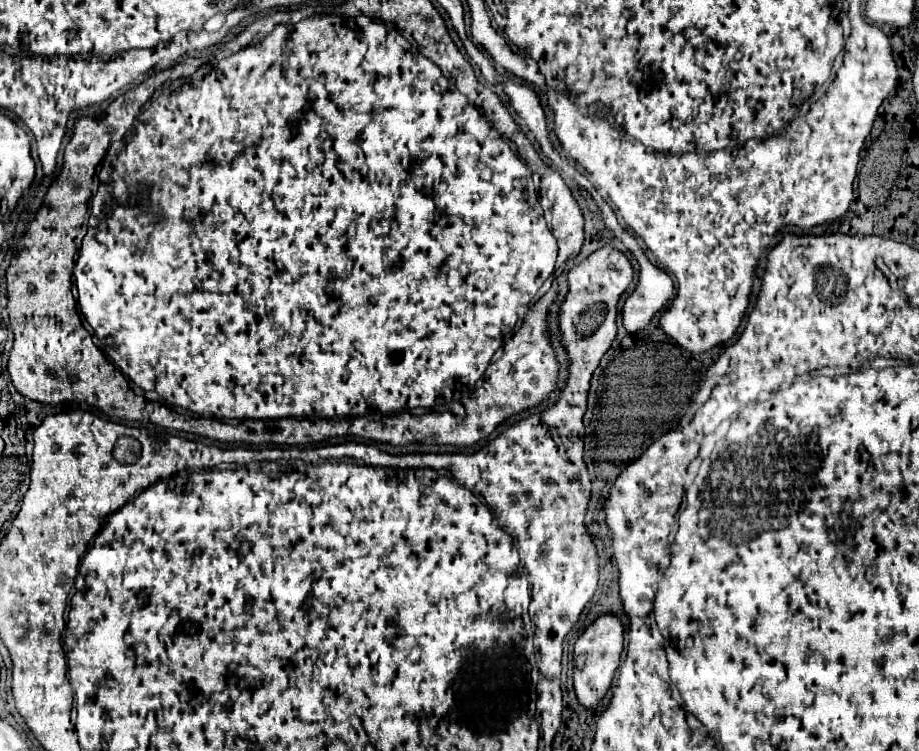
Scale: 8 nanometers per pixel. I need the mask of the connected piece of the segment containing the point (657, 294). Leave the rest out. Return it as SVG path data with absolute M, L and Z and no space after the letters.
M595 196L595 202L597 202L597 206L601 208L601 216L603 216L605 226L615 232L615 236L633 252L633 256L637 258L637 262L639 262L639 266L641 266L641 270L639 270L639 286L633 290L633 294L629 294L629 298L625 300L625 306L623 306L623 326L625 326L625 330L627 330L629 334L635 334L635 332L643 330L643 328L651 322L651 318L653 318L655 314L659 314L659 312L663 312L663 310L667 308L667 304L669 304L669 300L671 300L671 296L673 296L673 280L671 280L671 276L669 276L665 270L657 268L655 264L651 264L651 262L647 260L647 256L645 256L643 248L637 244L637 240L617 222L617 216L615 216L615 212L609 208L609 204L607 204L601 196Z

